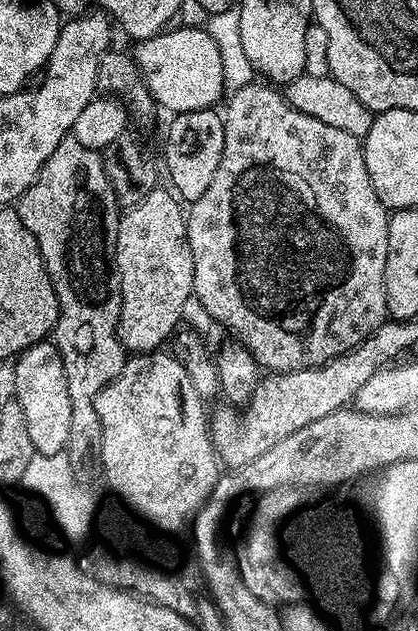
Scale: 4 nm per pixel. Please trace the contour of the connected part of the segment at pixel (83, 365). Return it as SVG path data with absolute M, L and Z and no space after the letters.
M73 138L62 140L60 146L56 146L56 150L48 154L34 184L28 186L28 190L24 190L24 194L16 202L16 211L20 214L20 222L24 222L28 230L32 230L40 246L44 266L56 290L58 320L54 324L52 340L57 344L58 353L64 362L70 399L70 425L64 456L70 461L75 473L86 472L90 463L93 465L97 461L100 440L100 418L96 414L94 398L100 394L100 390L104 390L104 386L111 384L122 373L122 367L128 359L126 349L118 341L122 291L116 271L116 234L120 219L120 201L112 181L105 173L103 153L96 148L80 146L80 142Z

